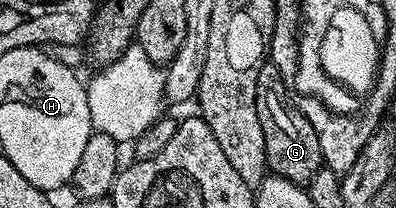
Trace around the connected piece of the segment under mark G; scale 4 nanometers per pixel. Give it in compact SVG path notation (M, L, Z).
M270 61L264 62L258 73L258 113L262 121L262 133L266 137L266 157L271 174L281 175L291 183L307 185L325 166L322 145L314 125L310 125L307 114L299 111L288 100L288 87L284 84L285 72Z

